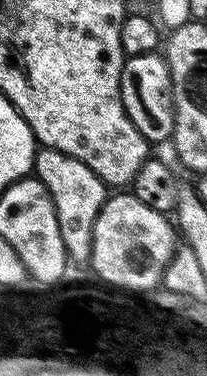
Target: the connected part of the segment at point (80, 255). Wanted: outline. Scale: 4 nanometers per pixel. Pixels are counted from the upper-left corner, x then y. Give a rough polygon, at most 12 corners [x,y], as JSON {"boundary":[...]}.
{"boundary":[[37,151],[71,259],[87,261],[110,195],[86,162]]}

